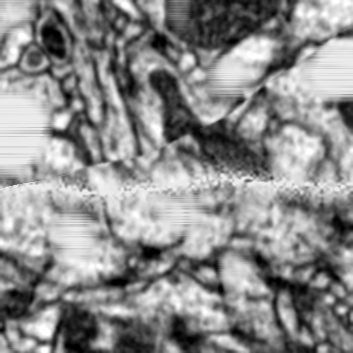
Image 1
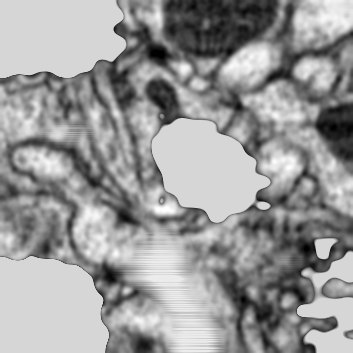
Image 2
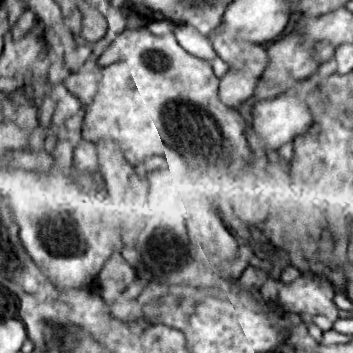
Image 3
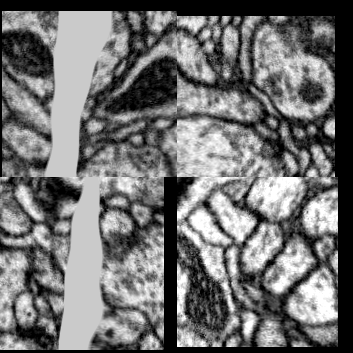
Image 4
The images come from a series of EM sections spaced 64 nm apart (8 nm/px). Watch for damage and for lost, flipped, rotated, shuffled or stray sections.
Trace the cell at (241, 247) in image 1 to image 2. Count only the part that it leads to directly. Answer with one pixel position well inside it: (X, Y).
(217, 262)

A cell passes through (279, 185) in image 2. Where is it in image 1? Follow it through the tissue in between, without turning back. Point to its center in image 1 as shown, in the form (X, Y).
(294, 153)

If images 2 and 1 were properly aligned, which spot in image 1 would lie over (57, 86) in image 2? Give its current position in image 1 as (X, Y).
(59, 74)

